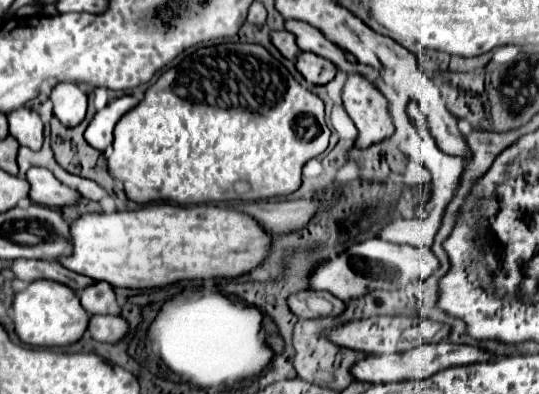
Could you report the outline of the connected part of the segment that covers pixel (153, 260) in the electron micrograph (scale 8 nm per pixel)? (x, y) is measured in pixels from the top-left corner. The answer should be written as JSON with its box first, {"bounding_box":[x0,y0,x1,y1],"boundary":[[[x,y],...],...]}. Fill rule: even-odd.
{"bounding_box":[57,204,269,288],"boundary":[[[147,204],[145,208],[139,210],[121,210],[121,212],[111,212],[111,214],[97,214],[97,212],[87,212],[81,214],[79,218],[69,222],[69,244],[73,246],[73,254],[69,256],[61,256],[57,258],[65,268],[89,276],[93,280],[105,280],[109,282],[113,288],[121,286],[121,288],[161,288],[167,286],[171,282],[177,280],[195,280],[195,278],[235,278],[243,272],[249,272],[251,268],[255,268],[267,254],[267,244],[269,244],[269,234],[247,214],[235,212],[235,210],[227,210],[215,204],[201,204],[201,206],[177,206],[177,204]]]}

